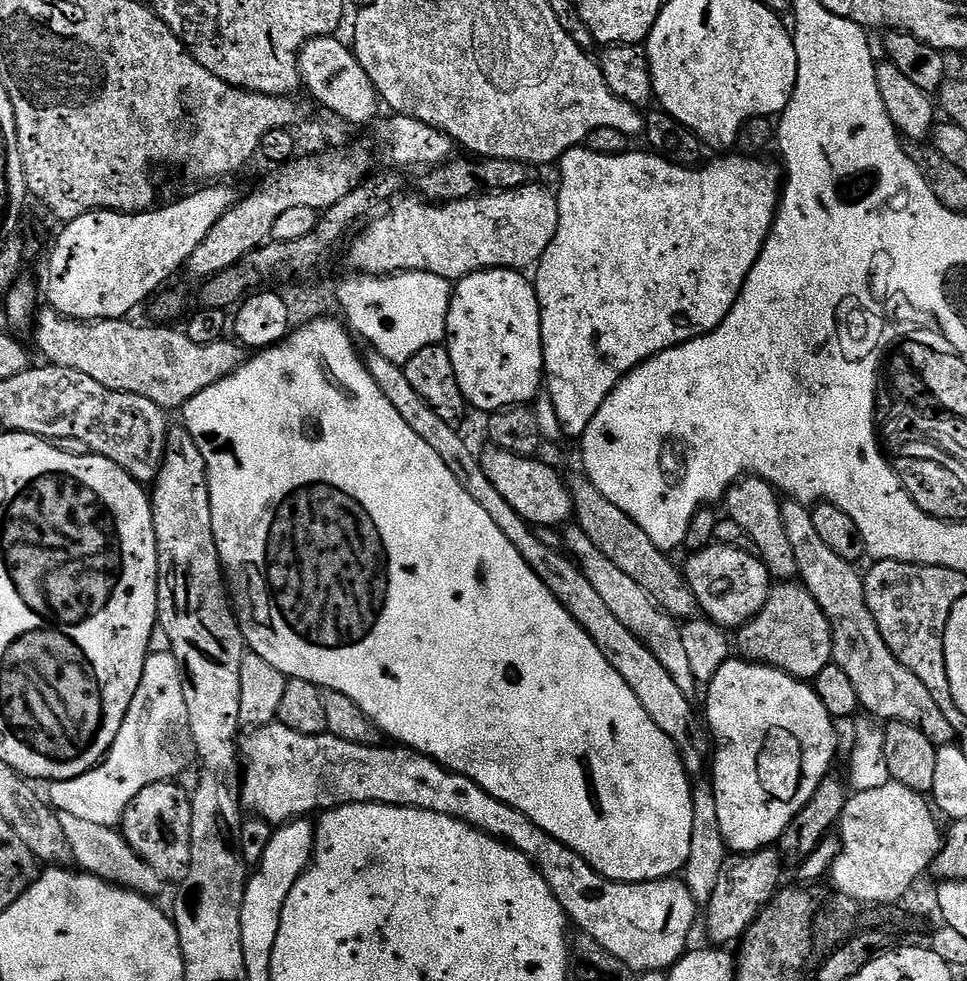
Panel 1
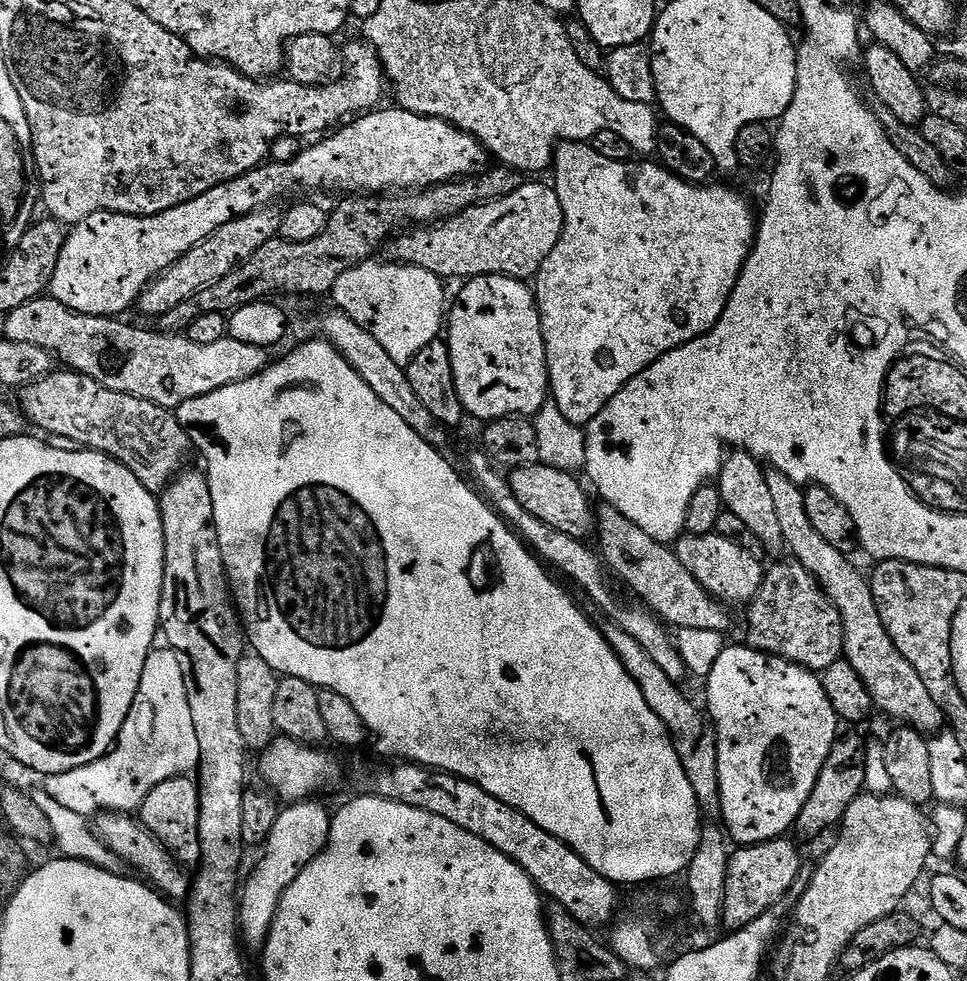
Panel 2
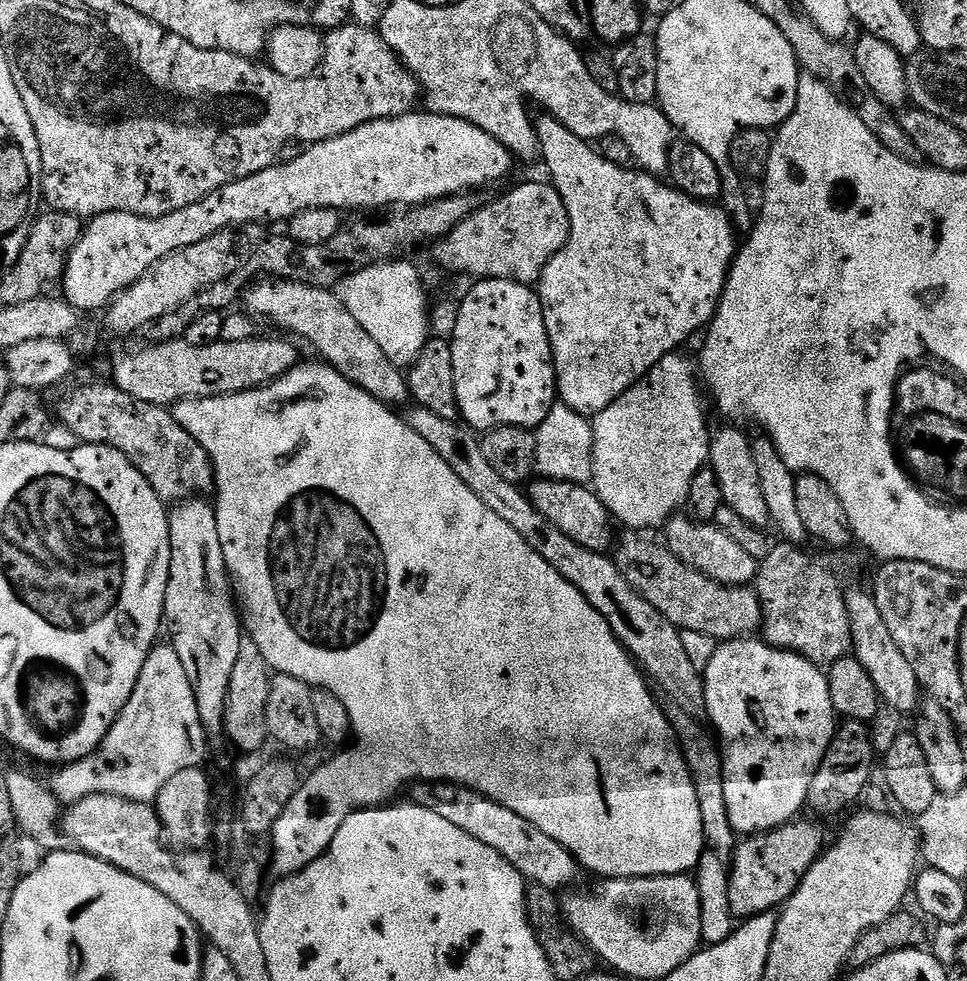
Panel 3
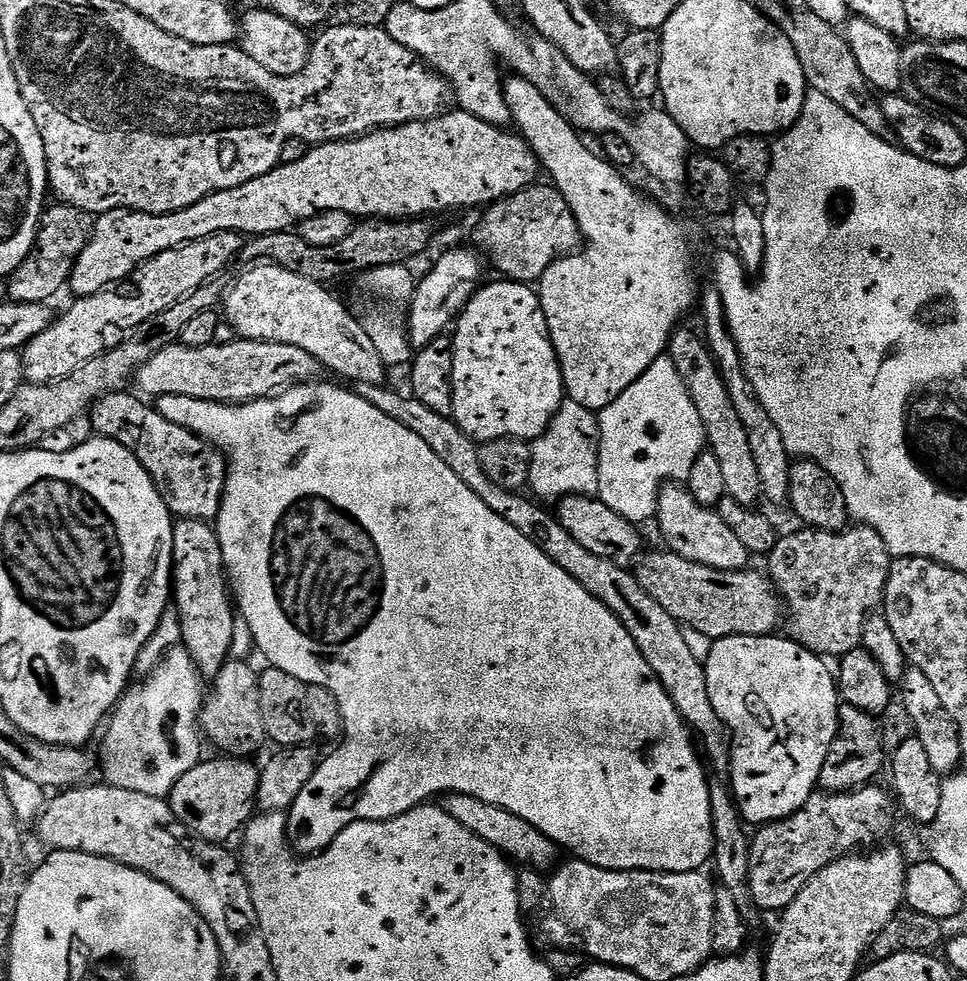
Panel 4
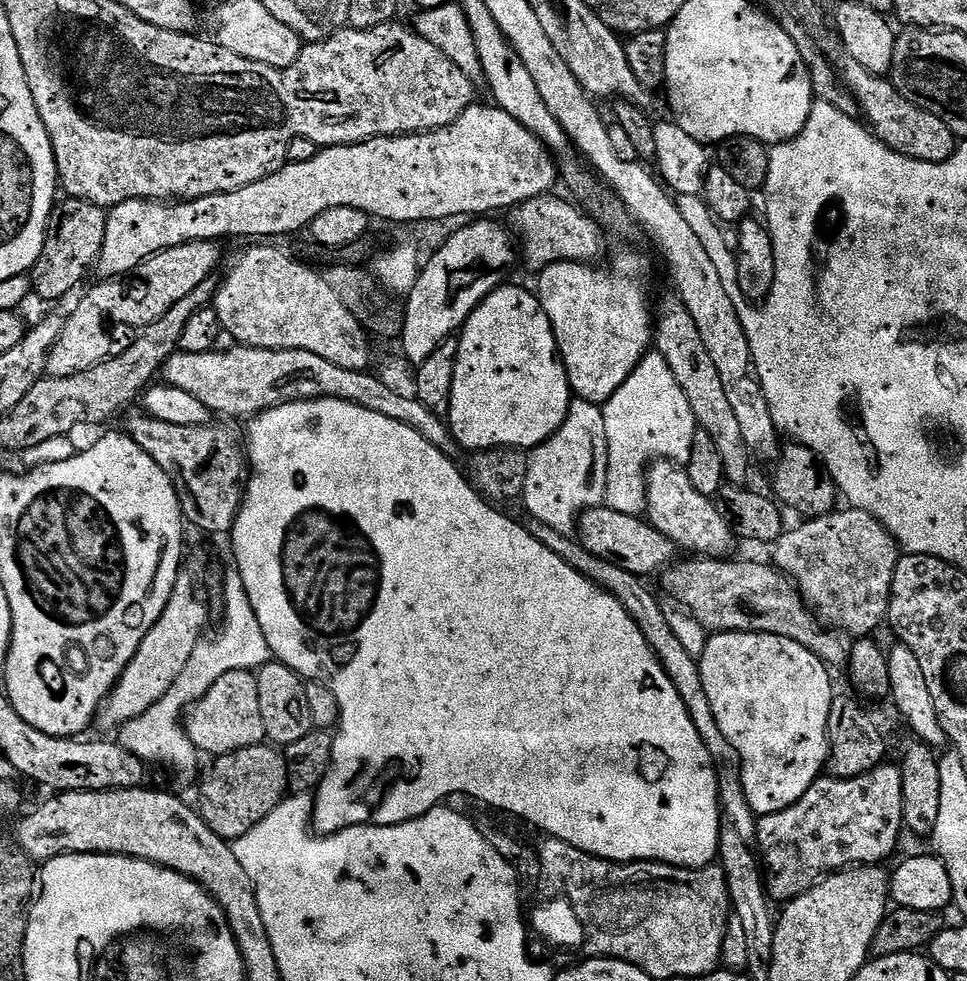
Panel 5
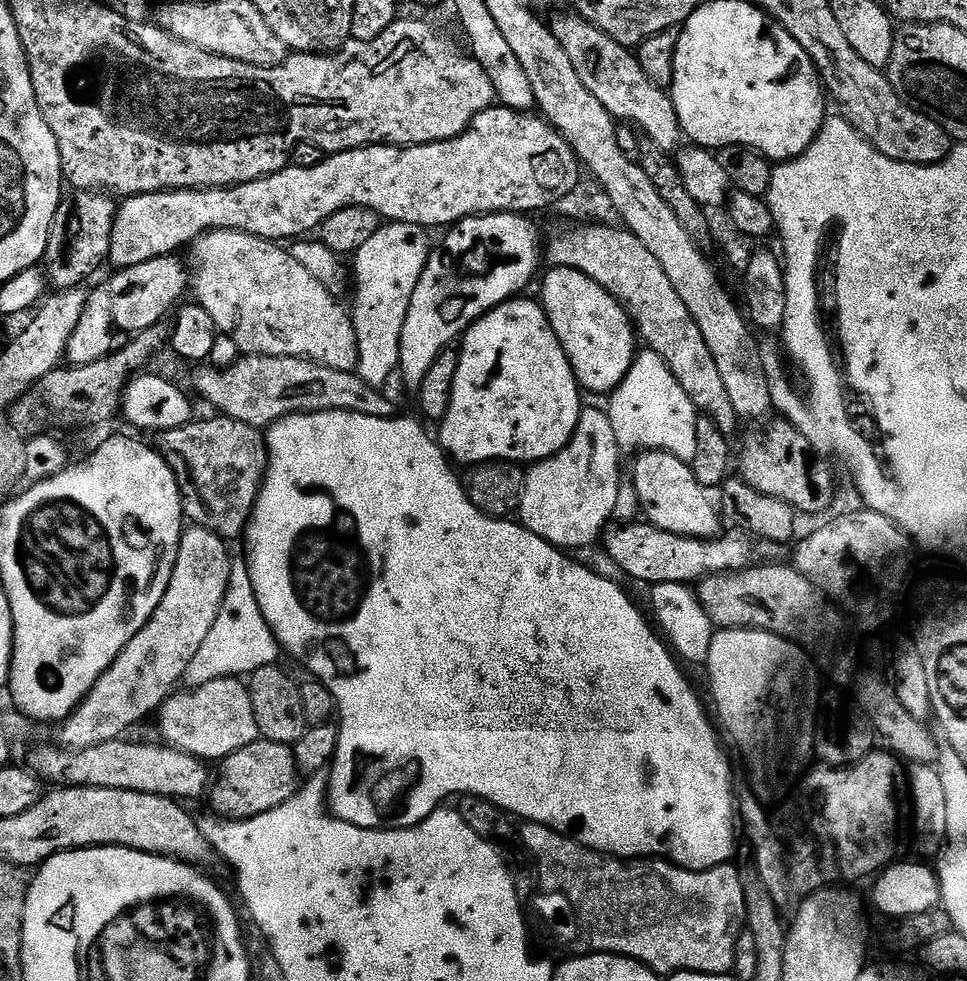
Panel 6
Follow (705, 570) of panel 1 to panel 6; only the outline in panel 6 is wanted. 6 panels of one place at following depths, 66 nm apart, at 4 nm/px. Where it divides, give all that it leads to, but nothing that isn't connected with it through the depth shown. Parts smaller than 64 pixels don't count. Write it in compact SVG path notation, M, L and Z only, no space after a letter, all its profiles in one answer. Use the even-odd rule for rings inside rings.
M644 450L632 464L632 480L630 486L636 492L636 502L643 519L652 524L658 530L689 536L699 540L711 540L713 536L719 536L722 532L722 517L715 507L708 505L706 489L694 478L692 465L688 460L679 460L674 454L659 450Z

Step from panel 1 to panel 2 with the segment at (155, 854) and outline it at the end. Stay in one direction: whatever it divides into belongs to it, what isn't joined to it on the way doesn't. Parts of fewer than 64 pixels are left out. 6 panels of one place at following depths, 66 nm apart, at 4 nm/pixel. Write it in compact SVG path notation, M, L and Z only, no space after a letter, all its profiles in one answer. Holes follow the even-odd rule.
M172 774L161 779L150 790L150 794L138 809L138 819L146 826L154 839L180 861L181 865L191 866L200 863L200 839L198 838L198 814L200 813L200 785L191 775Z

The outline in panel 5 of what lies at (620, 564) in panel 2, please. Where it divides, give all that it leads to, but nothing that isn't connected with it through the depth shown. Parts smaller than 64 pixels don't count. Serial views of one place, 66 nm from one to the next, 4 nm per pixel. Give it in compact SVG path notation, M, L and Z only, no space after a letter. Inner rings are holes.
M692 558L689 564L677 563L663 573L664 588L669 597L688 609L688 612L709 633L718 632L761 632L771 636L790 638L806 648L815 649L816 635L822 625L815 612L804 603L795 583L771 563L755 564L752 560L732 558Z

